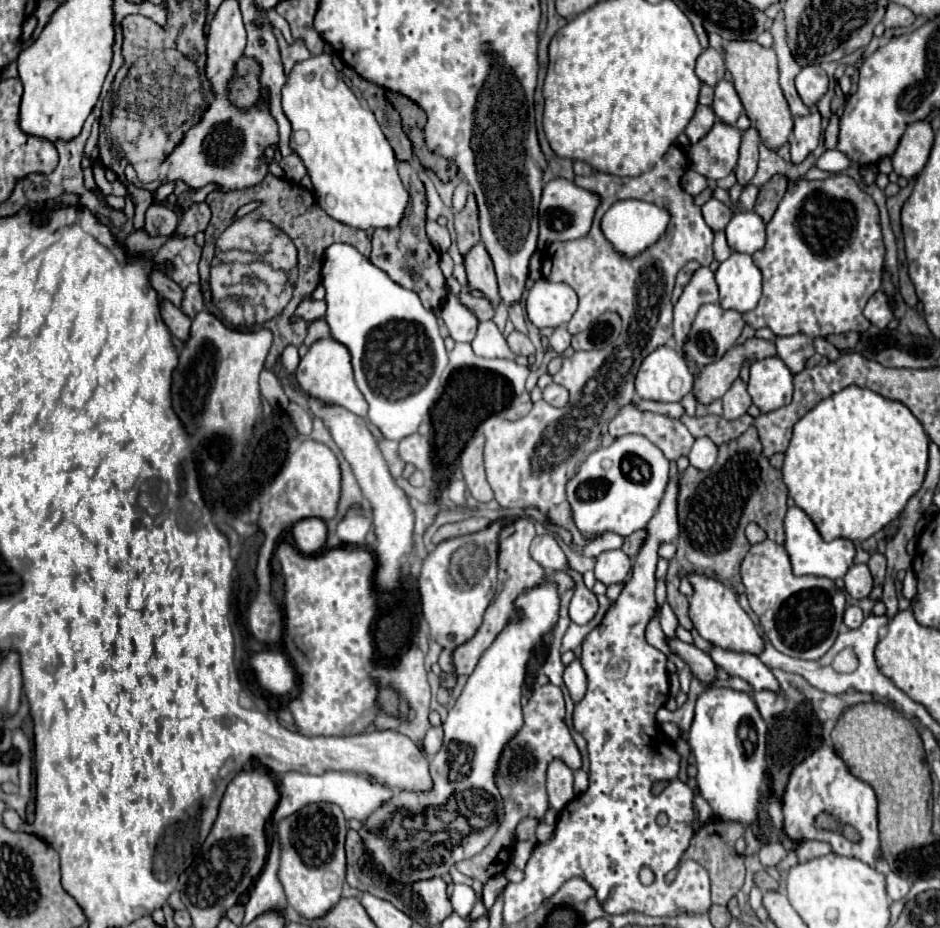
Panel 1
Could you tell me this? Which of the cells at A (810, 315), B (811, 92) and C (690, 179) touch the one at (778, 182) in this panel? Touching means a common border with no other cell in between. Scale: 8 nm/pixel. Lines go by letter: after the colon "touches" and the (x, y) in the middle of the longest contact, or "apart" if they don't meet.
A: touches (779, 203)
B: apart
C: apart

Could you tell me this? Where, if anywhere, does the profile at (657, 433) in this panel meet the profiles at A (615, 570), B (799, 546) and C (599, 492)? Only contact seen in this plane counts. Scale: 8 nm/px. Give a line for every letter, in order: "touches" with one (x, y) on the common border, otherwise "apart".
A: apart
B: apart
C: touches (649, 440)

